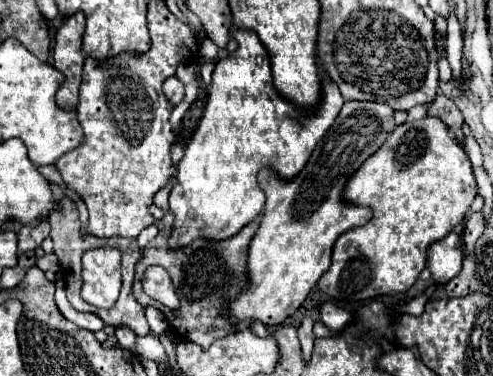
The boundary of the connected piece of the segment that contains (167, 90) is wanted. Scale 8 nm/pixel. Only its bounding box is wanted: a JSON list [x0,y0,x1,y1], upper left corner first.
[164,77,184,105]

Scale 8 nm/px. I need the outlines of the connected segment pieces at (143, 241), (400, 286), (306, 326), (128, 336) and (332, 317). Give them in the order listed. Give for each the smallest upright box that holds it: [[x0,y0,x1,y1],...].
[[136,225,158,253],[318,115,476,301],[298,317,314,359],[114,327,136,351],[318,301,350,331]]

